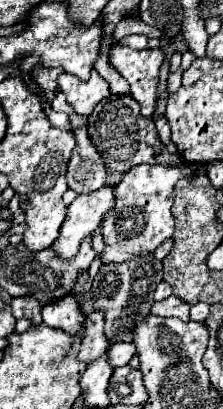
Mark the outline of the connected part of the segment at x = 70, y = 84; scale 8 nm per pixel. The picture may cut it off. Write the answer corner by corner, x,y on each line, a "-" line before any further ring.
92,69
88,81
80,81
78,77
58,77
58,89
66,95
78,115
90,115
92,109
110,95
108,83
96,69

